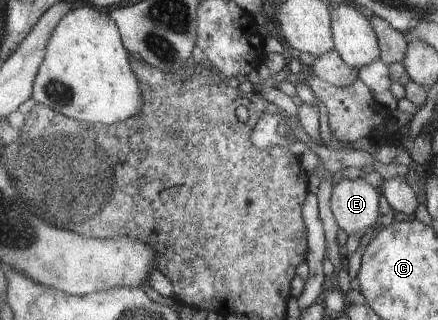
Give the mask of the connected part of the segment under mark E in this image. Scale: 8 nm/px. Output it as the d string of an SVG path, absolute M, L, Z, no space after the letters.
M341 178L330 192L330 210L337 227L349 237L359 239L371 225L376 224L379 217L377 201L375 189L361 178L353 181Z

